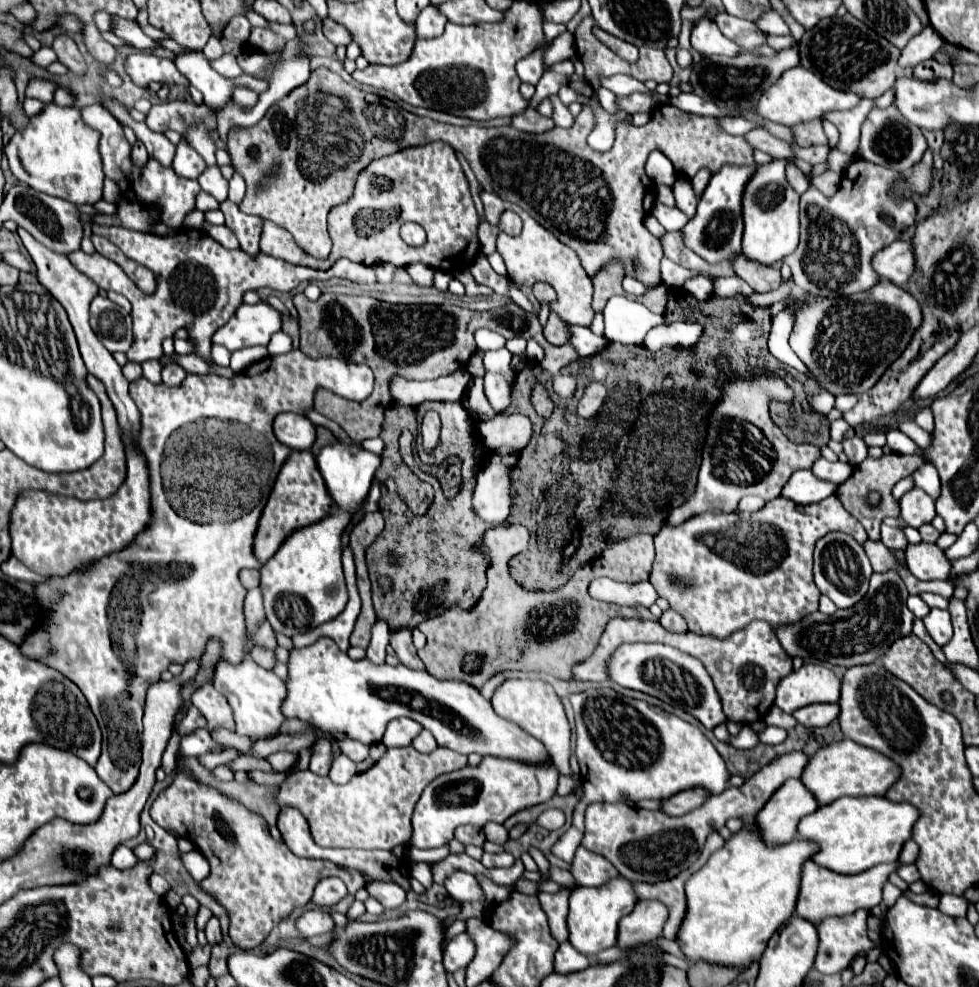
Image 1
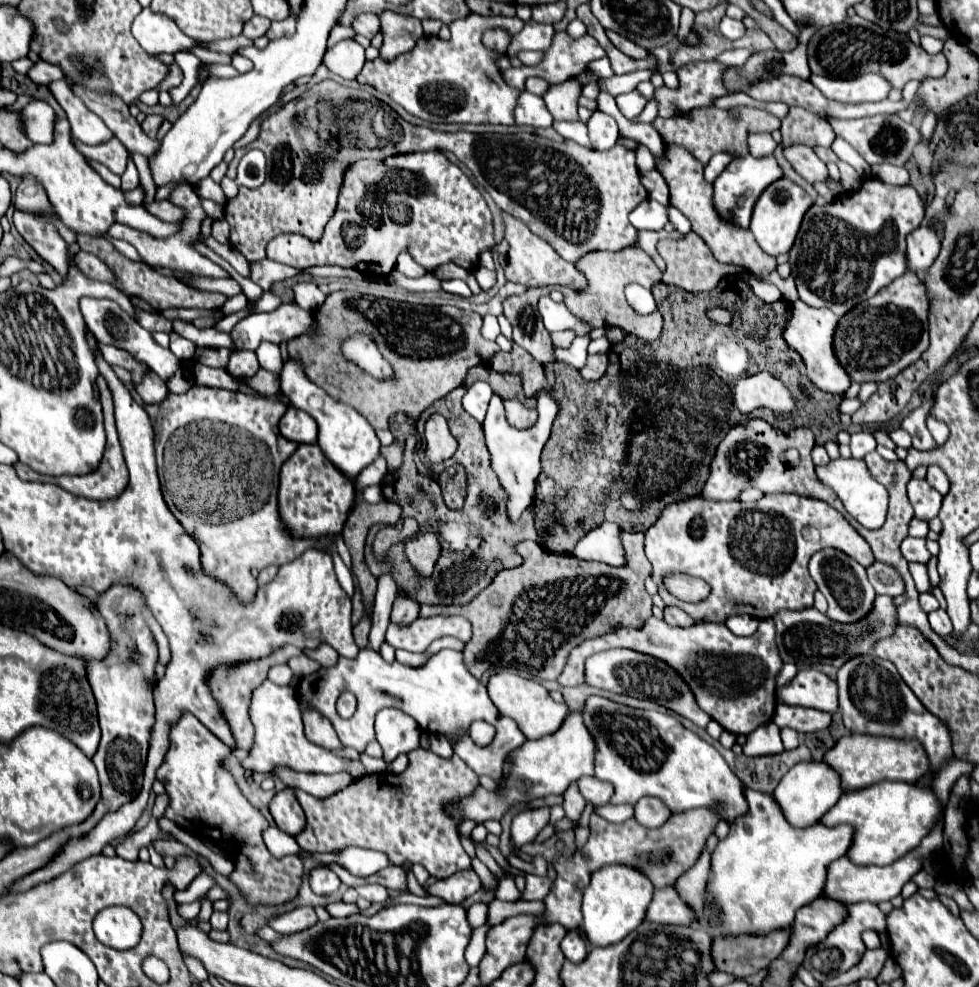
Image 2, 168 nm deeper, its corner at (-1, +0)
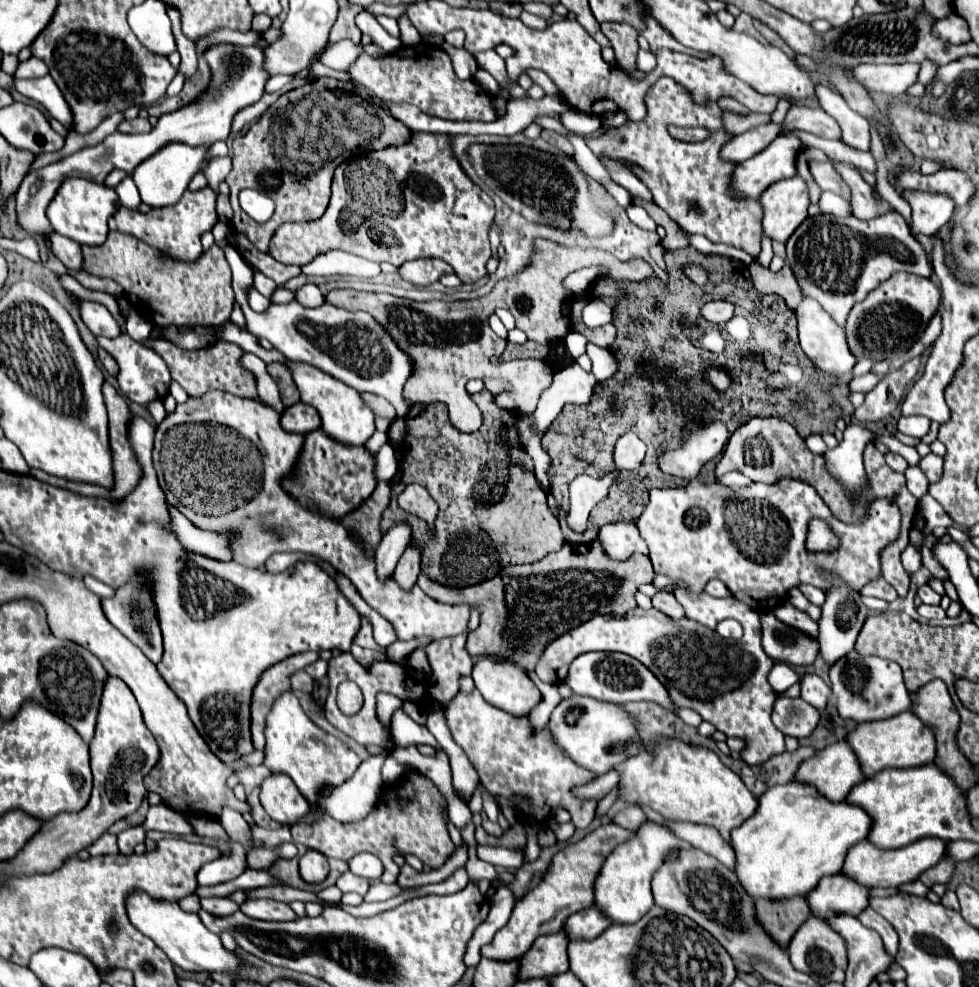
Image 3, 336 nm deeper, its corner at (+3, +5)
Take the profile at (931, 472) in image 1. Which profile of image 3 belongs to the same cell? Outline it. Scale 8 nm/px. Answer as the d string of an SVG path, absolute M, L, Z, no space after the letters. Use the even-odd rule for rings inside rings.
M932 452L920 460L920 468L922 468L922 472L926 474L926 478L928 478L932 484L942 478L942 470L944 470L942 464L944 464L944 460L942 460L940 456L932 454Z

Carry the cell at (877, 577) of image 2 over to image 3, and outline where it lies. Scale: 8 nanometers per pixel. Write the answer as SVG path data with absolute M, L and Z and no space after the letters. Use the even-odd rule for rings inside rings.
M884 576L874 578L874 582L868 582L868 584L862 588L862 594L864 594L864 596L876 596L876 598L882 598L882 600L888 600L888 602L892 602L892 600L898 598L896 590L884 580Z

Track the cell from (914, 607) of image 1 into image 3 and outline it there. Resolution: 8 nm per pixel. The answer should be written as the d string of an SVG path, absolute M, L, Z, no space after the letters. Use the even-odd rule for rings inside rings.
M920 586L918 588L918 596L922 598L922 602L924 604L940 604L940 594L938 592L934 592L930 586Z

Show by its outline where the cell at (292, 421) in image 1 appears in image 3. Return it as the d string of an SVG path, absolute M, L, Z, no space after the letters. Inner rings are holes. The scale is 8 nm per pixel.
M302 402L284 408L280 424L286 432L296 432L296 434L308 434L318 430L318 414L314 414L312 406L306 406Z

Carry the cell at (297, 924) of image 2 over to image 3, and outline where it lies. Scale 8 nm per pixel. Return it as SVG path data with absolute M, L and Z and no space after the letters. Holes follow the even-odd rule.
M258 898L258 900L246 900L240 910L256 920L276 920L276 922L286 922L286 920L296 920L296 912L284 904L284 902L274 902L274 900L266 900L266 898Z

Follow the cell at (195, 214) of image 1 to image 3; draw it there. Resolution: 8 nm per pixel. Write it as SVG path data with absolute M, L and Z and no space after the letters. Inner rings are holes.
M66 178L60 184L54 200L50 202L46 216L58 234L72 238L80 244L98 246L106 240L106 234L108 234L106 222L116 210L120 210L120 200L114 188L106 184L96 184L86 178Z

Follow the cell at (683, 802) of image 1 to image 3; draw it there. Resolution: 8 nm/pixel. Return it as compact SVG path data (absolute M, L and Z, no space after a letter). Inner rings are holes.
M632 804L632 806L626 806L624 810L620 810L612 822L618 822L620 826L626 826L628 830L638 830L644 822L648 822L644 810L638 806L638 804Z

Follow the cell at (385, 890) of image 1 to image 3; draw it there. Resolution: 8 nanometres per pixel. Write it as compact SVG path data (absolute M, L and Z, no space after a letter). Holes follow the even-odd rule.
M346 872L338 878L336 886L342 890L342 892L358 892L360 896L366 896L368 888L370 888L370 882L366 878L360 878L360 876L354 876L352 872Z

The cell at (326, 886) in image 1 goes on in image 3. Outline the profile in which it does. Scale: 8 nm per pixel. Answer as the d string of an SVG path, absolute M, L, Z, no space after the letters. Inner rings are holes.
M308 850L302 858L300 858L300 876L304 882L308 884L316 884L322 882L328 876L328 862L326 856L316 852L316 850Z

